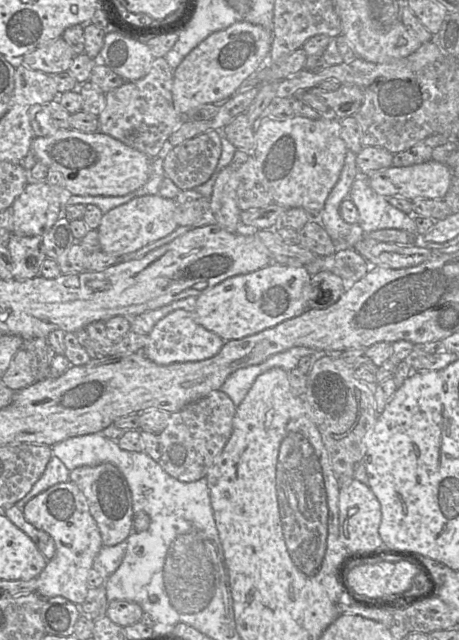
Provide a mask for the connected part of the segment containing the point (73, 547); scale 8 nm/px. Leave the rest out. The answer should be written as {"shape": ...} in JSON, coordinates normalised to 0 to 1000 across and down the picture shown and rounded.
{"shape":[[[155,752],[122,756],[72,777],[48,795],[54,813],[76,825],[107,834],[120,848],[122,866],[105,877],[96,891],[78,903],[83,909],[81,927],[92,934],[139,933],[153,941],[174,947],[190,930],[194,916],[190,903],[200,889],[205,873],[222,858],[224,848],[214,822],[196,803],[185,775]]]}

